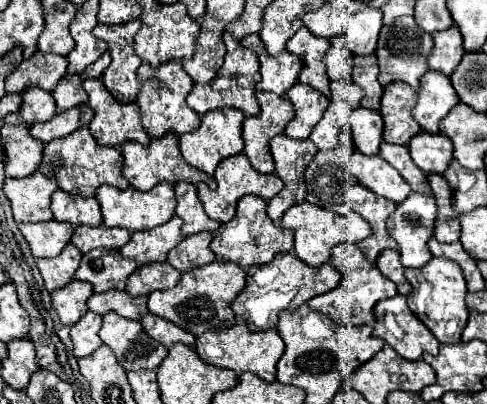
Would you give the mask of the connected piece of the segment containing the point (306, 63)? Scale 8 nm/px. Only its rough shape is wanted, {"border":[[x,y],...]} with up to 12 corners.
{"border":[[302,26],[286,50],[302,60],[300,82],[330,96],[322,62],[330,40]]}

